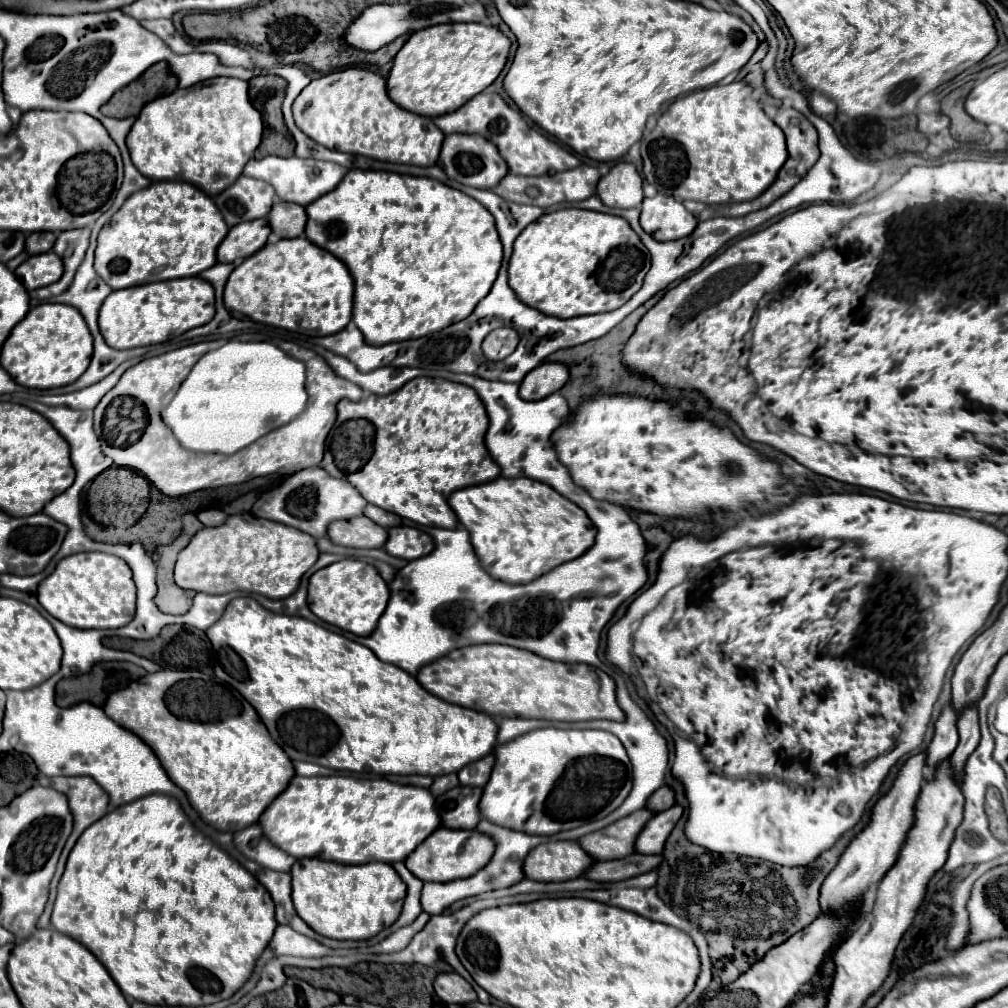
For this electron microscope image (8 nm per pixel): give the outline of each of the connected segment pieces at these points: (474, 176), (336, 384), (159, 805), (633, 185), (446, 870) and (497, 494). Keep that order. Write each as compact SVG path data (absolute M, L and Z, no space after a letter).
M449 135L443 139L443 147L439 153L439 167L447 173L449 179L477 187L477 189L491 189L499 183L501 177L505 177L507 167L501 155L497 155L497 147L487 143L487 139L481 139L479 135Z
M203 341L195 345L187 345L151 359L143 359L141 363L127 369L119 383L97 403L93 427L101 443L101 451L111 457L121 467L131 467L141 471L143 476L169 497L187 495L201 489L217 489L225 485L237 485L243 481L249 481L253 477L263 477L271 473L281 475L293 475L301 469L315 467L323 459L325 439L335 425L335 405L339 399L351 399L359 401L363 397L361 387L355 383L347 383L345 379L337 377L333 369L325 363L323 357L319 357L315 351L299 347L291 341L277 341L277 345L301 359L305 363L305 389L309 395L305 411L293 419L291 423L273 429L269 435L263 435L257 439L257 443L251 443L247 449L241 449L237 455L197 455L193 451L185 451L173 439L173 433L161 423L161 407L173 399L173 391L185 381L197 359L205 355L205 351L211 351L213 347L221 347L221 341Z
M147 795L141 797L129 805L121 805L119 809L113 809L105 815L105 819L99 819L85 831L75 847L69 853L63 877L57 887L57 899L51 913L51 925L71 939L85 945L109 971L117 987L123 991L123 995L133 997L135 1001L143 1001L149 1005L185 1005L185 1007L199 1007L199 1005L211 1005L223 999L229 999L237 989L243 987L243 983L251 977L251 971L255 967L257 957L263 953L263 949L269 945L269 939L273 937L273 931L277 927L273 901L269 899L269 893L249 871L245 871L235 859L231 859L223 849L219 849L213 841L205 839L193 823L183 813L177 799L169 795Z
M617 163L605 177L599 179L597 197L607 207L639 207L643 201L643 179L639 177L635 165Z
M437 827L407 859L405 865L407 869L419 877L421 881L453 881L453 879L465 879L477 871L481 871L481 867L485 867L485 863L489 863L491 855L495 851L495 843L493 839L489 839L489 835L483 835L479 831L449 831L447 827Z
M499 477L491 483L465 487L449 497L449 505L471 533L485 571L507 583L529 583L553 567L577 559L595 543L597 535L597 527L581 507L535 479Z

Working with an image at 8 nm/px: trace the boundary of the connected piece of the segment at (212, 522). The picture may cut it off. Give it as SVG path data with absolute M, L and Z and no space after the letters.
M205 509L197 513L197 519L205 525L205 527L217 527L221 523L225 523L227 513L223 513L221 509Z

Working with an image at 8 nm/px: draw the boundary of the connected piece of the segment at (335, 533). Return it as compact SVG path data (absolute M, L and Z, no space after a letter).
M361 515L357 519L337 521L329 525L329 537L337 545L357 547L357 549L379 549L387 541L387 529L373 523L369 517Z

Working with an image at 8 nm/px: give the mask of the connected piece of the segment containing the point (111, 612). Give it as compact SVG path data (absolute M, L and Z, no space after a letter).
M77 553L61 559L55 571L37 587L41 607L77 629L115 629L127 625L135 615L135 583L129 565L109 553Z

